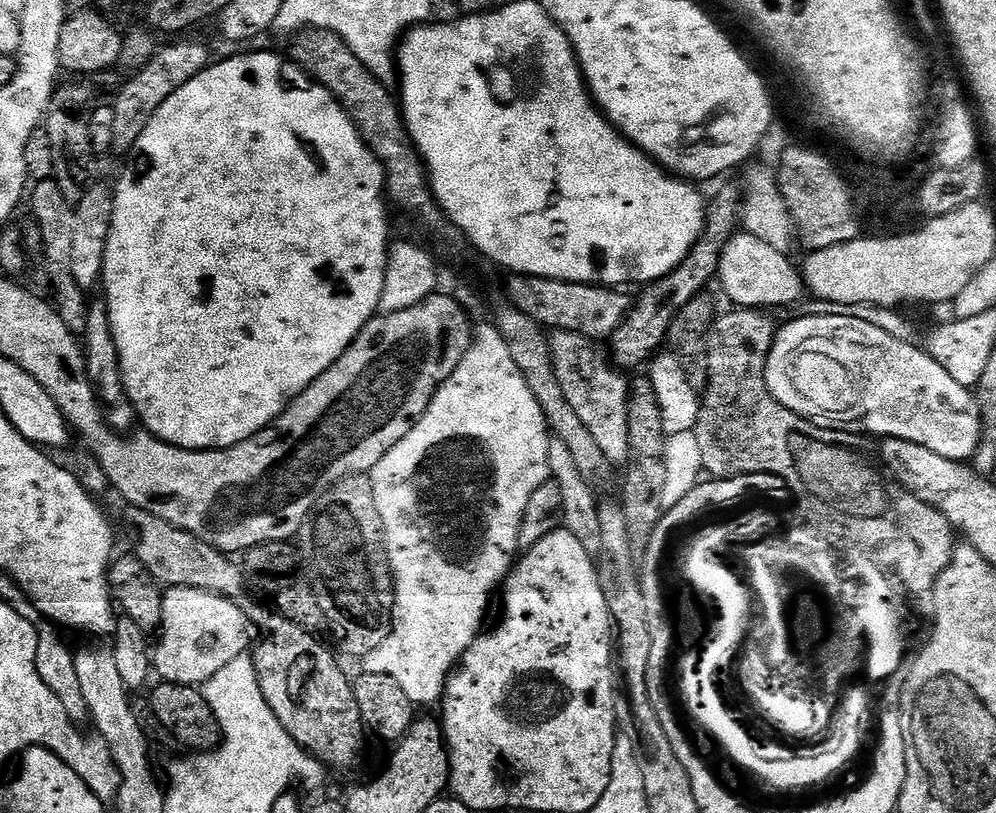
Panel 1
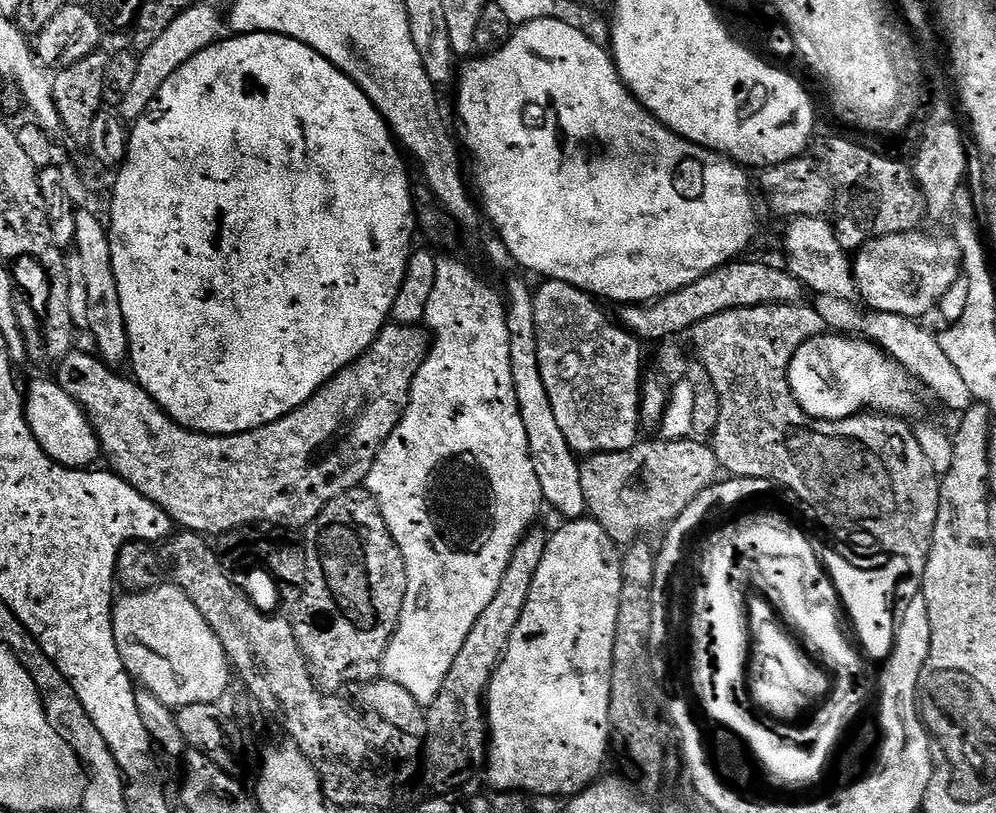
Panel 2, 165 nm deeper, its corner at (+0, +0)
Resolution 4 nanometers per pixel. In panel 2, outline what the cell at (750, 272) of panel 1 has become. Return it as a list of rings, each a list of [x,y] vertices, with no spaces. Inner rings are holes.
[[[817,295],[815,299],[814,307],[818,314],[822,314],[825,329],[853,338],[865,338],[875,344],[881,352],[895,360],[911,379],[913,376],[914,379],[921,380],[950,411],[963,414],[974,403],[970,386],[966,386],[962,374],[958,374],[955,369],[954,362],[946,358],[939,339],[935,335],[931,336],[923,328],[923,323],[889,312],[869,311],[864,316],[860,309],[855,308],[852,300],[842,300],[837,296]]]

